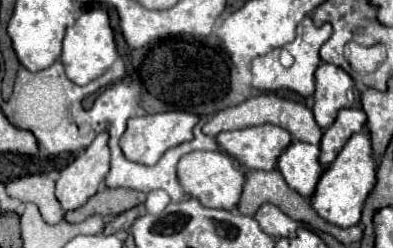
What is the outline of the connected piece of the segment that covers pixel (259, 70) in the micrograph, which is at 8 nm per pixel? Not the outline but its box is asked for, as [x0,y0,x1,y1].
[252,17,332,97]

